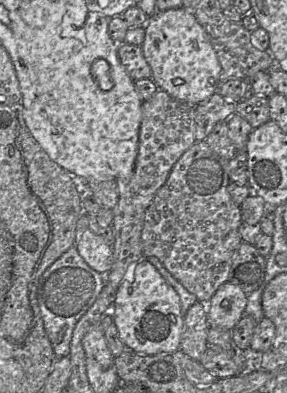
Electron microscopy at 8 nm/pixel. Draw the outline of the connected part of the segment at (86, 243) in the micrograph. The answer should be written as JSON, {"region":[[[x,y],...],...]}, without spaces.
{"region":[[[86,228],[76,248],[85,262],[96,272],[107,274],[113,263],[113,248],[107,241]]]}

